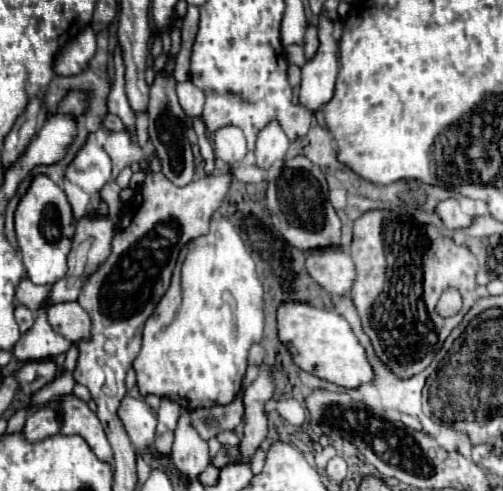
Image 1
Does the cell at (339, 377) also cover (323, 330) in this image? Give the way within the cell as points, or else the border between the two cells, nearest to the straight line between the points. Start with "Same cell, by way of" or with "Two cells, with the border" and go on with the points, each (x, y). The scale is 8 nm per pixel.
Same cell, by way of (329, 353)

